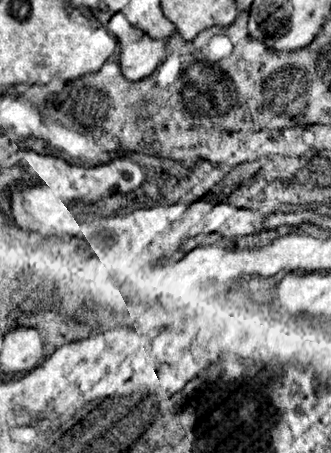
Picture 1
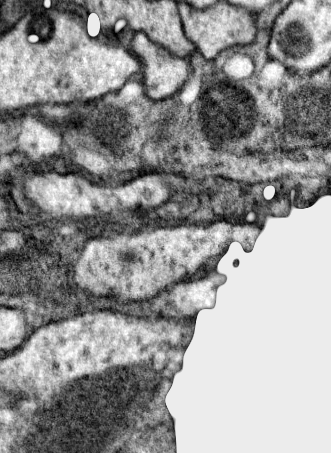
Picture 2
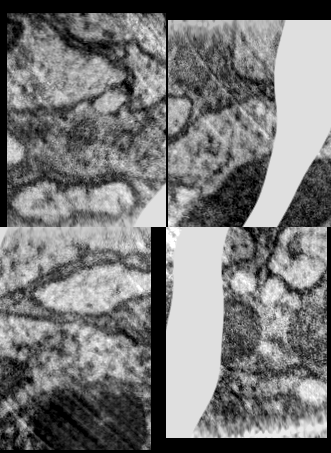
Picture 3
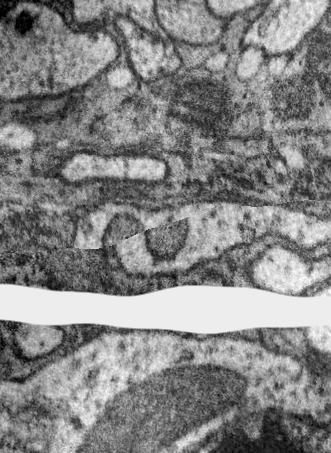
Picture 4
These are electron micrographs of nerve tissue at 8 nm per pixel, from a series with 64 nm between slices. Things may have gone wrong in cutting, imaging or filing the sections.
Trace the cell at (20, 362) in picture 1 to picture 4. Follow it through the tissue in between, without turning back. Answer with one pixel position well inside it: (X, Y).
(34, 337)

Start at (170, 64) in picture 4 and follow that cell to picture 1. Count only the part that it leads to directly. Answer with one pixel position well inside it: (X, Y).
(140, 56)

